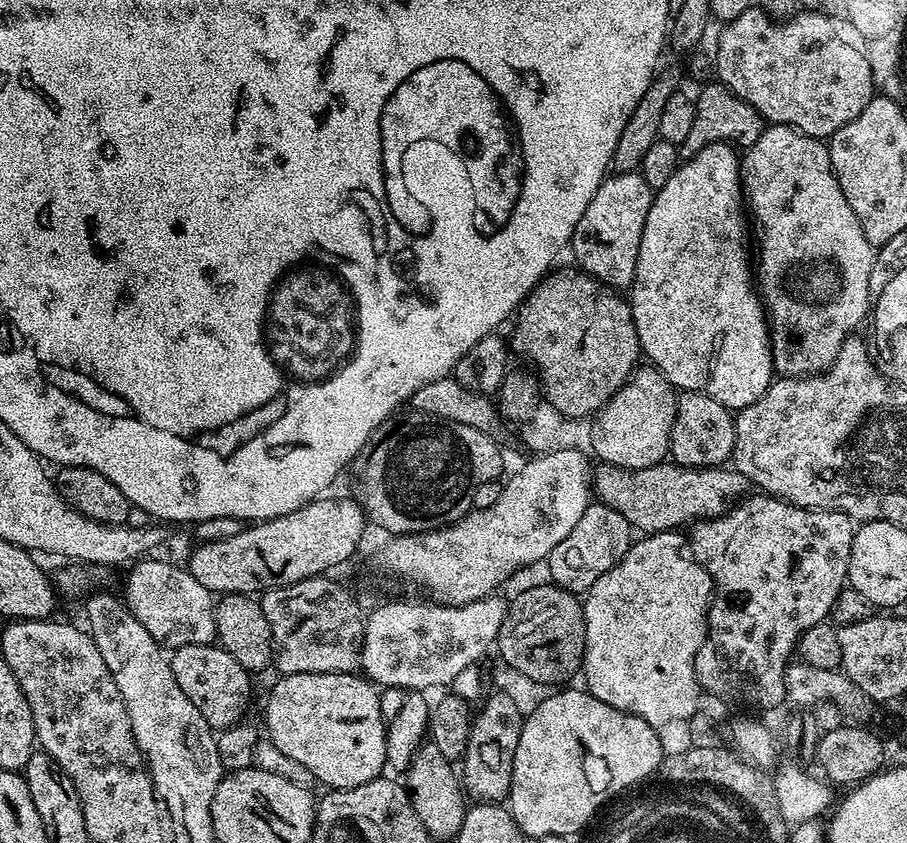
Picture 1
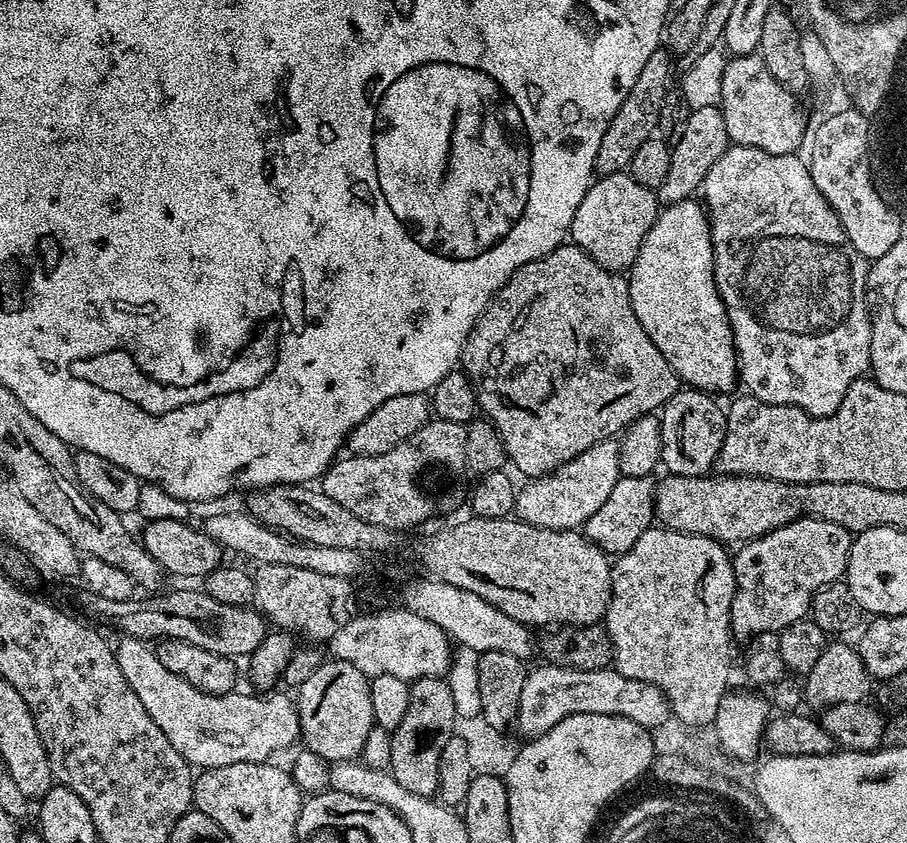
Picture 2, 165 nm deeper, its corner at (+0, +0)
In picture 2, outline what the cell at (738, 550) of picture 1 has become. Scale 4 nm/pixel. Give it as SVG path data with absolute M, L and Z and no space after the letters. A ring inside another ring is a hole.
M802 516L778 530L770 530L756 540L741 543L731 557L732 569L736 575L736 593L732 603L733 633L737 637L760 636L763 632L778 634L786 626L805 619L811 613L815 595L847 573L853 539L853 533L834 522Z

